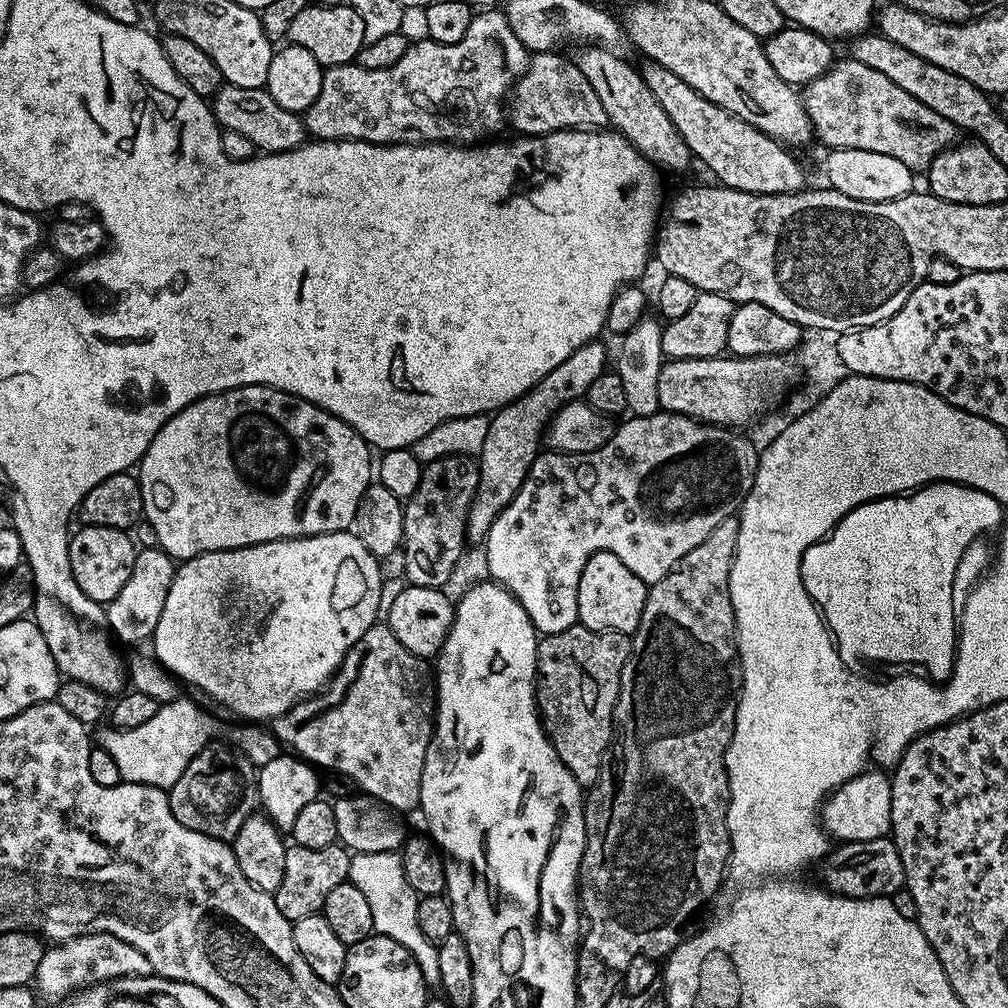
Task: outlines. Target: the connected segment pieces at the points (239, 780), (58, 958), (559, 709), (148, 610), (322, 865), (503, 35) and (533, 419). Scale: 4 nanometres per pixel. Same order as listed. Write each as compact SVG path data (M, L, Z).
M213 742L203 748L186 766L182 778L167 789L170 810L182 826L190 830L198 830L198 834L206 834L215 840L231 842L236 839L238 830L242 830L242 822L253 815L258 808L256 791L257 765L246 758L246 754L231 743Z
M95 932L73 940L53 943L45 951L42 962L38 962L34 988L41 997L44 995L48 1000L63 1002L73 992L89 988L91 984L102 984L123 976L150 975L153 975L150 958L146 958L142 950L130 946L130 942L122 942L122 938L114 938L114 934Z
M579 622L558 634L544 636L536 645L536 706L540 713L540 722L544 725L544 732L548 735L548 741L554 746L558 758L562 758L562 762L570 770L570 774L574 774L574 778L579 782L581 789L591 790L599 782L601 772L605 771L606 760L604 764L604 751L607 750L608 743L611 740L613 743L614 740L614 717L616 715L616 699L620 693L620 672L624 669L624 663L628 661L628 653L631 651L631 639L625 633L590 630Z
M141 547L137 551L130 578L126 578L126 586L122 586L122 590L118 590L116 597L106 605L108 629L121 645L135 646L156 633L158 618L162 618L162 606L166 606L166 594L170 594L170 586L176 577L177 561L163 548L151 547Z
M339 843L322 850L310 850L297 844L286 847L286 870L282 870L282 886L278 886L274 893L278 910L282 910L284 917L293 922L317 915L323 909L330 890L348 880L351 861L348 849Z
M477 11L470 22L470 30L466 30L466 34L457 44L443 44L442 42L421 38L417 44L416 41L409 43L406 54L402 54L402 58L398 58L398 62L394 62L394 66L389 68L370 70L355 62L328 68L322 78L322 90L318 90L318 98L314 98L314 106L310 106L302 114L304 131L309 137L318 140L365 140L371 144L443 144L451 142L471 146L477 142L484 142L495 137L492 135L499 130L500 123L502 125L505 123L506 101L513 91L517 78L528 69L529 59L528 49L518 38L518 34L514 34L514 30L510 28L510 22L504 17L503 11Z
M594 339L589 344L578 346L578 350L574 350L574 354L562 362L562 366L554 366L554 370L550 370L542 382L535 384L528 395L507 404L489 419L486 443L478 457L480 482L468 515L469 545L483 545L488 538L490 526L494 526L504 507L518 494L526 474L542 451L542 437L554 413L563 404L587 397L594 378L598 378L598 374L609 367L610 352L608 356L607 350L600 343L599 339Z

